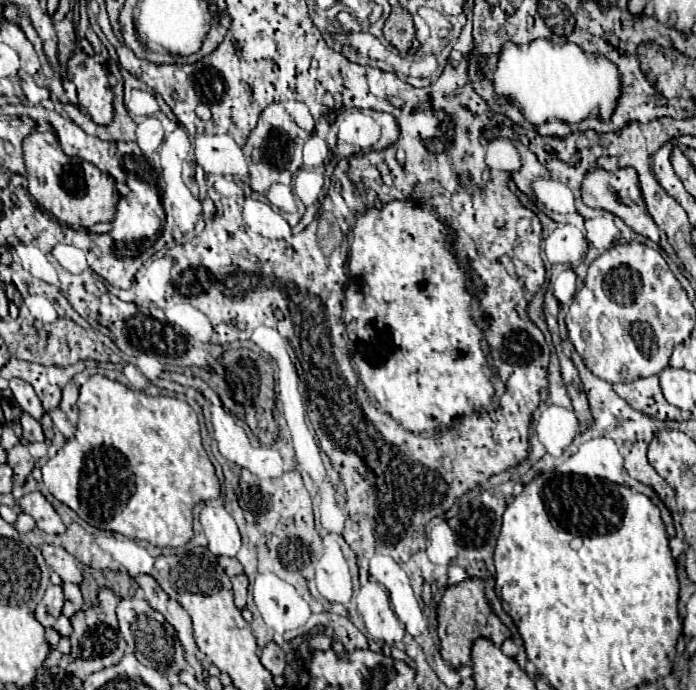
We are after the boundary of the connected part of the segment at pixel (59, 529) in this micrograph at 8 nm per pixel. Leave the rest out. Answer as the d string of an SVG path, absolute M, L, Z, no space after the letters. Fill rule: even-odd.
M27 493L21 499L17 499L19 513L27 513L33 517L35 525L45 533L63 533L65 525L61 517L55 513L51 503L43 497L43 493Z

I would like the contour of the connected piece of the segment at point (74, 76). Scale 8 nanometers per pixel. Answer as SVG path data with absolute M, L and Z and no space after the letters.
M75 53L67 63L67 77L77 87L79 105L97 125L109 125L113 119L113 93L103 67L87 53Z

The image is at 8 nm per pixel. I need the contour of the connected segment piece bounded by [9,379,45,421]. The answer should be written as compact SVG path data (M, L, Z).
M11 379L9 381L9 389L13 391L13 395L15 395L15 399L17 399L17 403L19 403L19 407L23 411L27 411L37 421L43 417L45 411L41 407L41 401L39 401L39 397L35 395L35 391L31 389L31 385L27 381L23 381L23 379Z

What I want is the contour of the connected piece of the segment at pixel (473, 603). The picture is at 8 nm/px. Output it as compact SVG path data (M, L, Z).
M465 579L459 585L447 587L439 605L437 605L437 621L439 621L439 639L441 639L441 657L449 661L453 667L469 665L471 659L471 643L479 637L491 639L497 647L509 637L509 629L499 621L499 617L491 611L481 579Z

